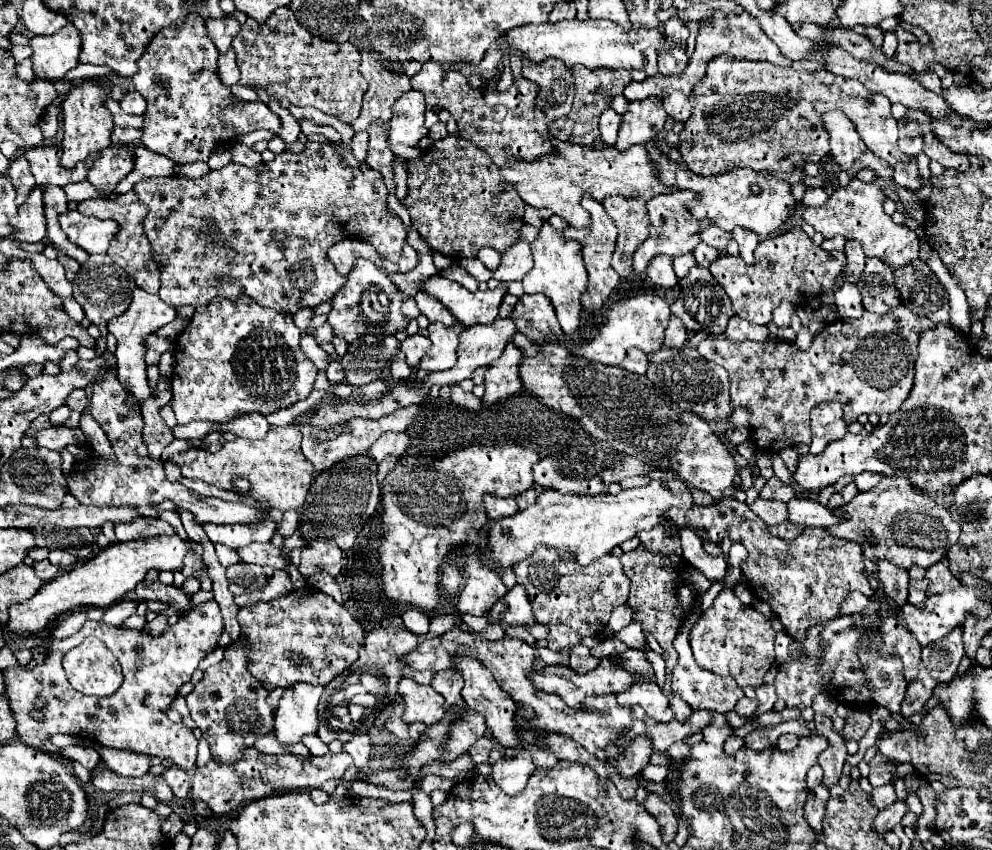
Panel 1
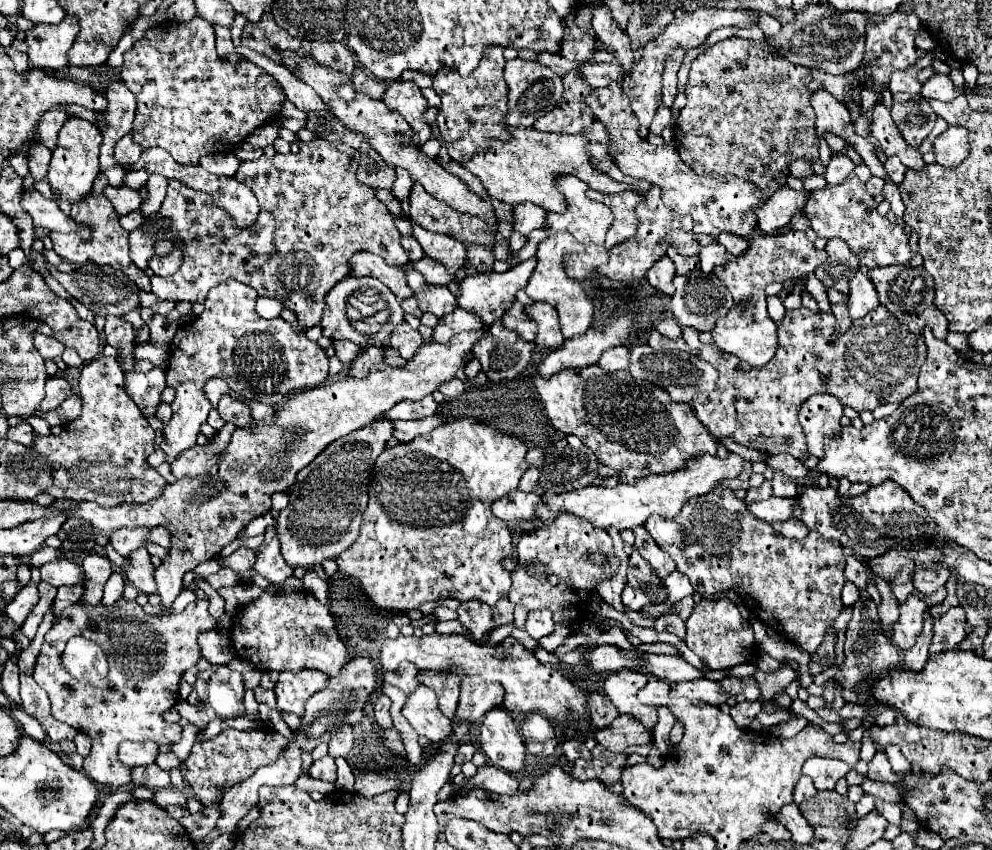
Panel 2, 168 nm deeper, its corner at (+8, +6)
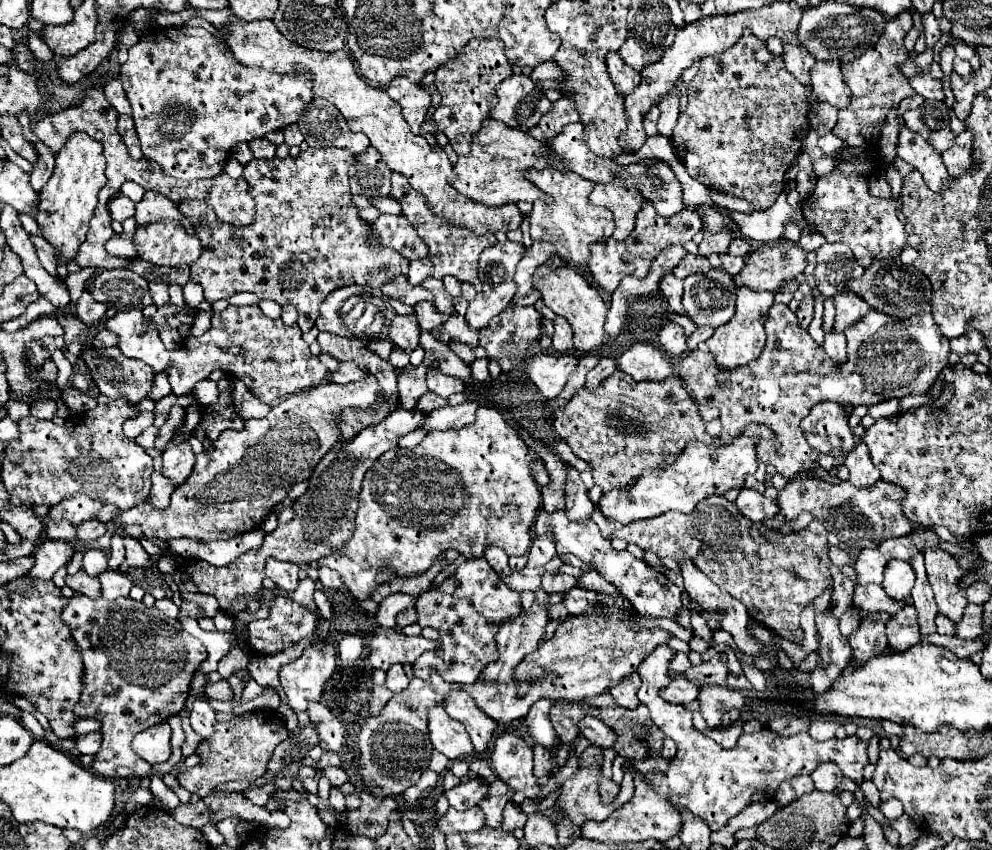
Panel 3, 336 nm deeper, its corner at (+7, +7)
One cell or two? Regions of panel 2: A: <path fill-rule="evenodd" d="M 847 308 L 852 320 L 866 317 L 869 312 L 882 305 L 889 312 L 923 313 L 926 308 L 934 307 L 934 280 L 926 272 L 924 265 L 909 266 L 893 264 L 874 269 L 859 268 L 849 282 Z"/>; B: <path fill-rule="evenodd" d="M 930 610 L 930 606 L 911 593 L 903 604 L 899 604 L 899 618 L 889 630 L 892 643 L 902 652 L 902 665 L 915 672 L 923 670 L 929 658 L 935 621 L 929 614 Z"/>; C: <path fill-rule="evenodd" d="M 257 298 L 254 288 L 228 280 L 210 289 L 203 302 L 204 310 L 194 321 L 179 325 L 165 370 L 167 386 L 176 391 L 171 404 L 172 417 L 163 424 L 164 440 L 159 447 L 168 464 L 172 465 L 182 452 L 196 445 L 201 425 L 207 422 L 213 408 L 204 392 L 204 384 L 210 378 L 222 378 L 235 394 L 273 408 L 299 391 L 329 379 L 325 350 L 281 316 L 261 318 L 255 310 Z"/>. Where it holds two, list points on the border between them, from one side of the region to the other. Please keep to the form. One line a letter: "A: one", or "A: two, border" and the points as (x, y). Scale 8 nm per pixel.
A: two, border (869, 269), (867, 276), (875, 287), (877, 300), (880, 304)
B: two, border (928, 614), (923, 620), (921, 632), (916, 642), (902, 652)
C: one

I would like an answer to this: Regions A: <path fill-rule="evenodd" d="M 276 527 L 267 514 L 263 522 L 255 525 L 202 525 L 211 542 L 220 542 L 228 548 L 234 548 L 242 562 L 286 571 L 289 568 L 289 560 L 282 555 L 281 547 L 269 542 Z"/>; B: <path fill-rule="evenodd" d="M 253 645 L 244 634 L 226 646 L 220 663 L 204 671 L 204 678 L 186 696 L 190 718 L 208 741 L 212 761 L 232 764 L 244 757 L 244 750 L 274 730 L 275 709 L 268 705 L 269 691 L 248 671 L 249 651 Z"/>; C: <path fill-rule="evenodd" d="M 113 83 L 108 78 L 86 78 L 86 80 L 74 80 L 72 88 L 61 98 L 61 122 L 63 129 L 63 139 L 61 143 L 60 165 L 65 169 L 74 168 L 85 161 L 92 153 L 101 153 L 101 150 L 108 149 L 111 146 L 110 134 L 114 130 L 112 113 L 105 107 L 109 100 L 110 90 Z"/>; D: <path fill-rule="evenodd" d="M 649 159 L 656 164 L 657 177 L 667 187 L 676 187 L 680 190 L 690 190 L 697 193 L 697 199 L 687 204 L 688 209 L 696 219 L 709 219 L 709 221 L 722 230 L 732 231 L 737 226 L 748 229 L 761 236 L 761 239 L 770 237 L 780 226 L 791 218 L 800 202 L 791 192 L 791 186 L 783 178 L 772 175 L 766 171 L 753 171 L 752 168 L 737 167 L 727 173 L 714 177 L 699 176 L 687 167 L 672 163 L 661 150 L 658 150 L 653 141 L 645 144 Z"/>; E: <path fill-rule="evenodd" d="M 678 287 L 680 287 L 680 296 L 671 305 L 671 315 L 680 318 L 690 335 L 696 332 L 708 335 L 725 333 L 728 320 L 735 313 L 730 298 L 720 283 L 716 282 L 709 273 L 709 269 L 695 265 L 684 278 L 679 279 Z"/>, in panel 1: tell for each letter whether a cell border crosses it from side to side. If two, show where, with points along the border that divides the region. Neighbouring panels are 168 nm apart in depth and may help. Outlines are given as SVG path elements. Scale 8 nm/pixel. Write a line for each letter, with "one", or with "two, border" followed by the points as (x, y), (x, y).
A: two, border (268, 542), (252, 541), (235, 549)
B: one
C: one
D: one
E: one

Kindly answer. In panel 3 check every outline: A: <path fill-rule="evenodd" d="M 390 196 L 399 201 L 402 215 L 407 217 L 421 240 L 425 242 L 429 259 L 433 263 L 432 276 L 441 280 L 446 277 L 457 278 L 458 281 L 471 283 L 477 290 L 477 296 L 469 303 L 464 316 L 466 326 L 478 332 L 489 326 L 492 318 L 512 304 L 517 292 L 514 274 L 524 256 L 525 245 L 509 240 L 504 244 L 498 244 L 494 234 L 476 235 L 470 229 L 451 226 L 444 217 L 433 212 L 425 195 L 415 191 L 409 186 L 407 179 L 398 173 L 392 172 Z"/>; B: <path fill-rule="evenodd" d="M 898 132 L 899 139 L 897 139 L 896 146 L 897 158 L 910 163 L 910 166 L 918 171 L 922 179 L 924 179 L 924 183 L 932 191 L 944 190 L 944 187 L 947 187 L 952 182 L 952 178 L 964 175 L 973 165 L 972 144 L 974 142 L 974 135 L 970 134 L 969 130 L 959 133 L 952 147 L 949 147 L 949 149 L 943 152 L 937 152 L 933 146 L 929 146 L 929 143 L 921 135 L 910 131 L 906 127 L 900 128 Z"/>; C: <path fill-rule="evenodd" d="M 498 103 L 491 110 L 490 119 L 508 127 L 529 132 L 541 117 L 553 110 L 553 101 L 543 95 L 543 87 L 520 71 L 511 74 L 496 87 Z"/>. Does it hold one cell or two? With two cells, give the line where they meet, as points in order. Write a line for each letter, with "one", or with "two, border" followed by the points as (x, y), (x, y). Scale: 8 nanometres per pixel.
A: two, border (497, 243), (487, 247), (479, 255), (477, 261), (477, 276), (481, 282), (479, 292)
B: two, border (940, 152), (940, 159), (947, 173), (952, 177)
C: one

